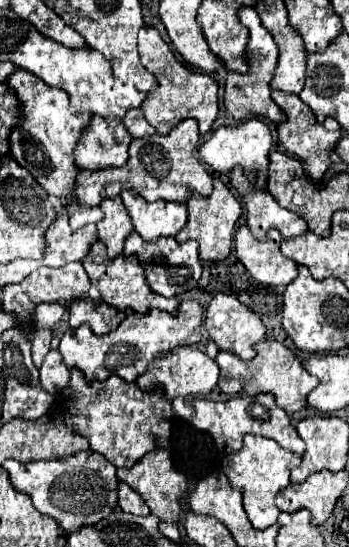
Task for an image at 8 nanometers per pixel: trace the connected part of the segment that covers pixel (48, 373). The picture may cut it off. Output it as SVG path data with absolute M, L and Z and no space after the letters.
M52 349L48 355L46 355L46 361L44 365L40 367L40 385L46 393L50 395L56 395L60 389L64 389L64 385L68 385L68 369L62 361L62 355Z

